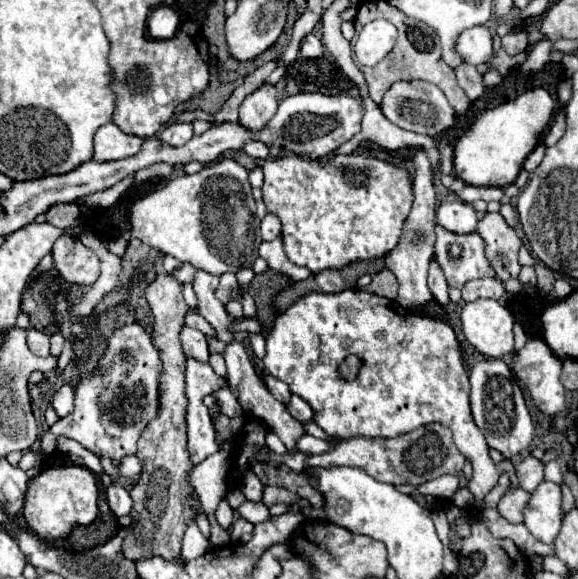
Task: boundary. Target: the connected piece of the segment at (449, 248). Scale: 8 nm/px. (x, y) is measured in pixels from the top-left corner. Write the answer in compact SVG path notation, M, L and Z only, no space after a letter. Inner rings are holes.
M436 226L436 252L434 260L440 264L448 286L462 288L466 282L494 276L486 256L484 242L476 232L454 234Z

